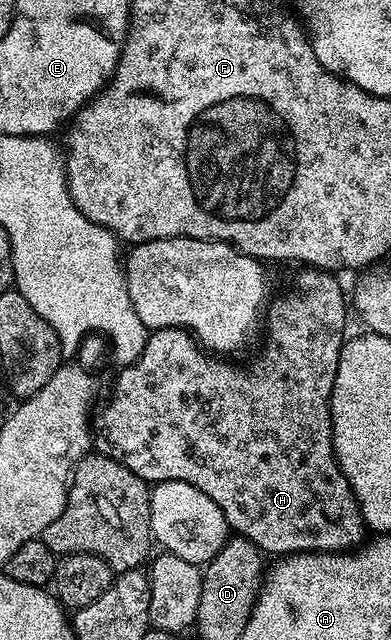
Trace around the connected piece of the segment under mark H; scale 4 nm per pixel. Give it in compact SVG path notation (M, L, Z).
M310 267L302 270L304 273L299 273L295 277L295 285L299 288L299 294L296 297L291 297L288 301L275 301L272 300L268 304L265 310L265 333L267 329L267 342L263 345L263 350L255 357L255 362L252 365L230 365L230 360L220 359L215 355L208 355L201 348L198 341L187 332L186 329L156 329L150 334L145 343L145 347L141 351L141 355L131 365L124 365L118 370L119 374L115 377L115 386L111 389L111 394L107 397L107 402L103 406L98 406L97 412L93 417L93 449L94 452L105 455L109 459L113 459L117 463L121 463L125 467L129 467L129 471L133 471L133 475L137 475L142 481L148 483L158 483L161 481L180 481L181 483L189 483L193 487L197 487L197 491L205 491L205 495L209 495L209 499L213 499L213 503L217 503L217 507L221 507L221 511L225 515L228 526L238 536L244 537L252 541L259 552L264 555L290 555L292 553L346 553L348 551L354 551L364 544L365 526L363 523L363 516L359 510L359 504L357 499L353 495L353 491L349 487L349 479L345 479L345 475L341 471L339 461L335 458L335 448L333 447L333 431L331 430L331 396L333 395L333 387L335 386L335 380L337 379L337 367L339 366L339 360L341 359L341 351L343 350L343 343L345 340L345 334L343 332L347 329L347 309L349 313L349 301L343 298L343 289L339 286L339 281L334 272L325 269L312 269Z

